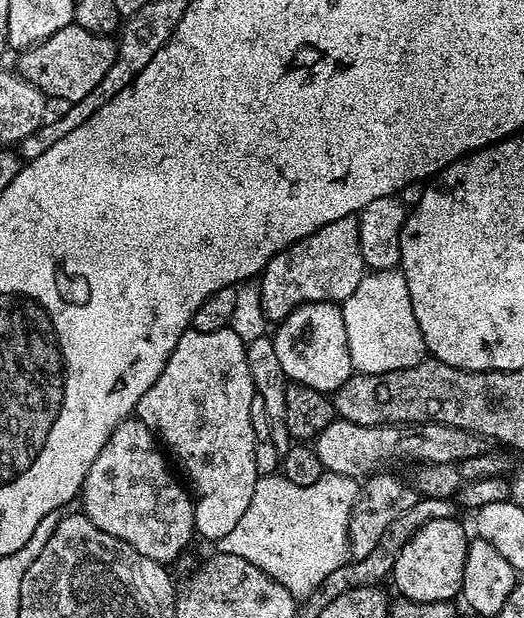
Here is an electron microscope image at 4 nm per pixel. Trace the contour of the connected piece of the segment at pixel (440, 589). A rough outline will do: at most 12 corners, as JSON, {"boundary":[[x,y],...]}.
{"boundary":[[430,519],[404,544],[392,573],[401,597],[461,595],[468,533]]}

